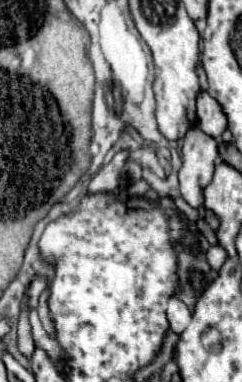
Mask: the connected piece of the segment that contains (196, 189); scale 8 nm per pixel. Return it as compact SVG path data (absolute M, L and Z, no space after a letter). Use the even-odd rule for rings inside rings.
M191 127L183 141L183 167L179 171L179 187L183 199L191 207L203 205L203 187L211 183L215 159L217 159L217 139L203 133L199 127Z

